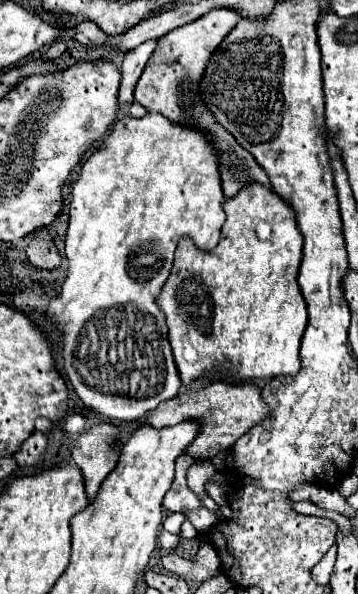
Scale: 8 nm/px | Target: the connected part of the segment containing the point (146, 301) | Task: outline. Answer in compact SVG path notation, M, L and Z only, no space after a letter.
M148 113L142 119L134 117L124 117L116 121L114 131L104 139L102 147L82 165L82 171L78 179L72 185L72 201L70 201L70 225L68 225L68 237L66 237L66 259L68 259L68 277L62 285L62 291L58 297L54 297L46 309L46 321L52 325L60 337L62 337L62 357L64 357L64 371L82 399L82 403L96 413L110 417L110 419L120 419L120 421L138 421L144 413L154 409L160 401L172 399L178 395L182 383L174 365L174 357L170 351L168 343L168 327L164 313L156 305L156 295L160 293L164 281L170 275L172 263L174 263L174 251L176 245L182 237L188 237L194 241L194 245L200 251L212 251L218 245L220 239L220 227L226 219L224 209L224 193L220 187L220 175L218 175L218 157L214 149L206 143L206 137L202 133L196 133L192 129L182 129L180 125L172 125L164 115L160 113Z

